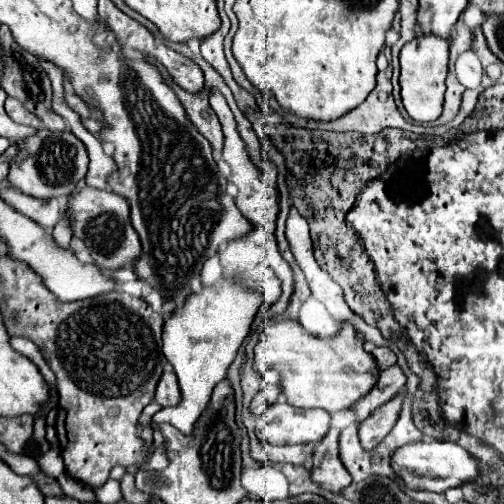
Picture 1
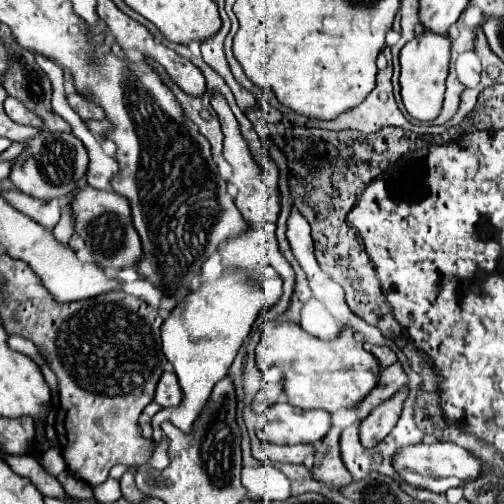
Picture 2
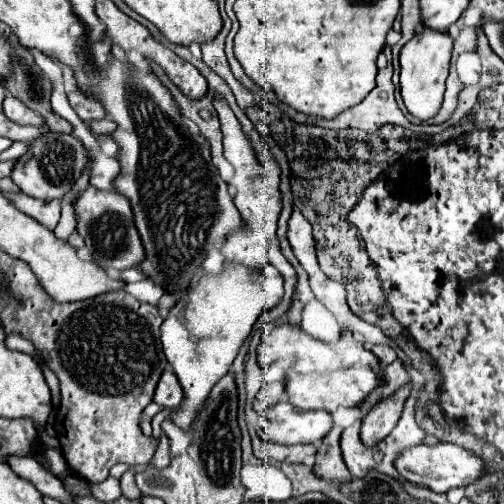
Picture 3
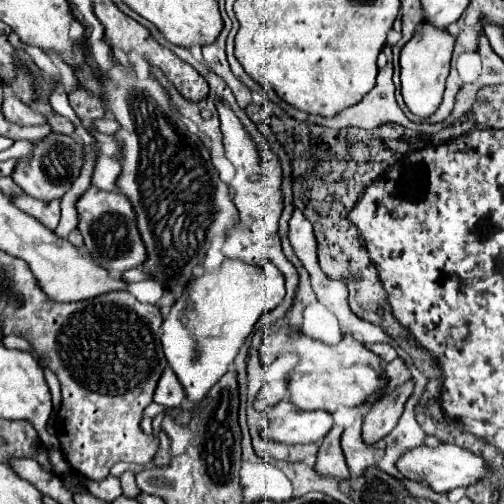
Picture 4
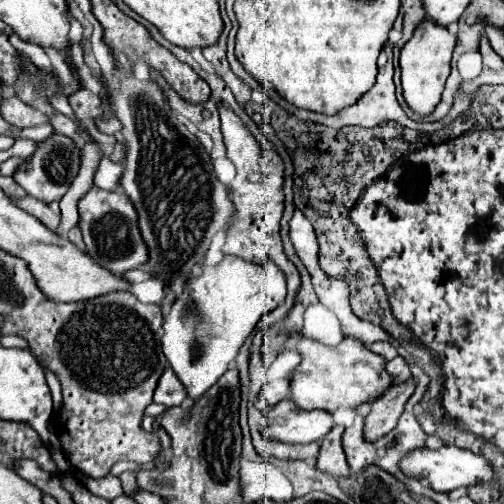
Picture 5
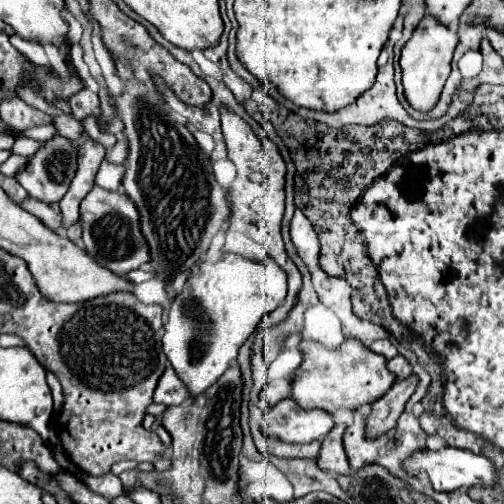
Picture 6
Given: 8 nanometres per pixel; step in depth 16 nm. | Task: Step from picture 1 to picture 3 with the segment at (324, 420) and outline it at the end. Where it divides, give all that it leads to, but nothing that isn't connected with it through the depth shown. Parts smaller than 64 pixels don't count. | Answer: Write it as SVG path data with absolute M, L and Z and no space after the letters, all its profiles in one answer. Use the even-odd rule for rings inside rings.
M278 402L258 420L258 434L266 442L312 444L332 428L332 416L324 410L304 412L290 402Z

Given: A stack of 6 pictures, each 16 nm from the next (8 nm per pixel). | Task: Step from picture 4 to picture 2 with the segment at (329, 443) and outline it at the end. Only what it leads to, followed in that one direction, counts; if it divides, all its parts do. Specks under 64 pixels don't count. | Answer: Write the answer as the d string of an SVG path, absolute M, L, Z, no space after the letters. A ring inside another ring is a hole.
M332 428L316 446L316 460L312 468L314 478L328 482L334 488L342 488L344 484L352 482L348 468L344 468L344 462L340 460L340 432L340 428Z

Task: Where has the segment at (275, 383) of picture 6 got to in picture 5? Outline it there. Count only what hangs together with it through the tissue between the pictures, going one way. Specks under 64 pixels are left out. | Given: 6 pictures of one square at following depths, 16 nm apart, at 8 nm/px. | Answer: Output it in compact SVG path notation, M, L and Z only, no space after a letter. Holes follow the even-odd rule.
M286 378L272 380L272 382L264 384L264 388L261 388L256 406L260 408L261 400L268 402L268 406L274 406L274 404L278 404L280 400L284 400L288 396L290 396L290 392L288 392L288 380Z

